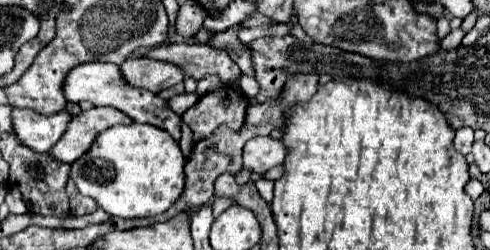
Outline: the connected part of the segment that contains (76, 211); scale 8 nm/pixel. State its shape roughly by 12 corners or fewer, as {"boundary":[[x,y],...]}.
{"boundary":[[67,183],[71,213],[75,217],[97,211],[91,197],[83,197]]}

